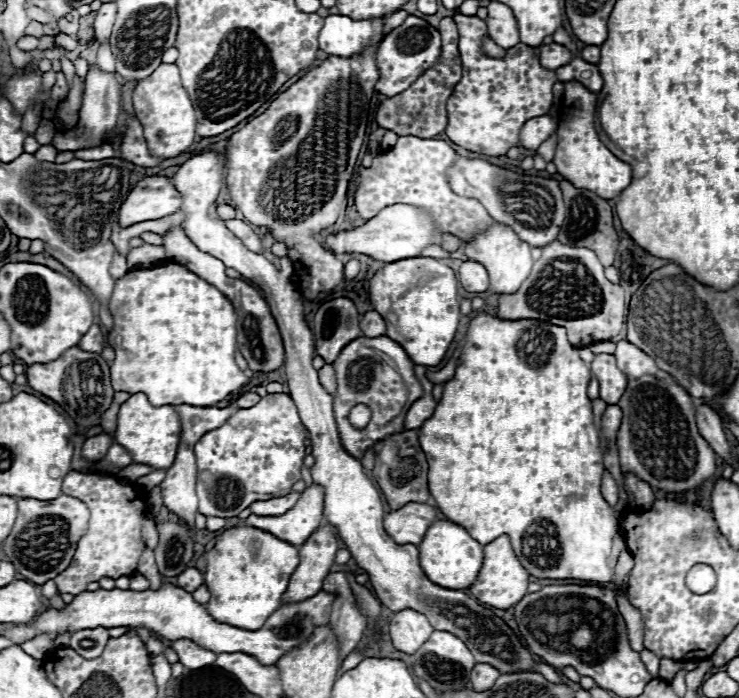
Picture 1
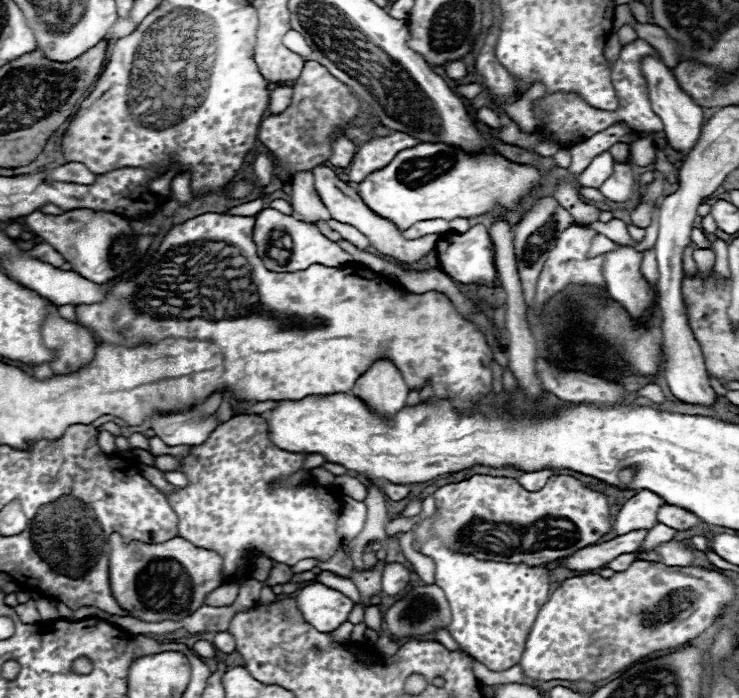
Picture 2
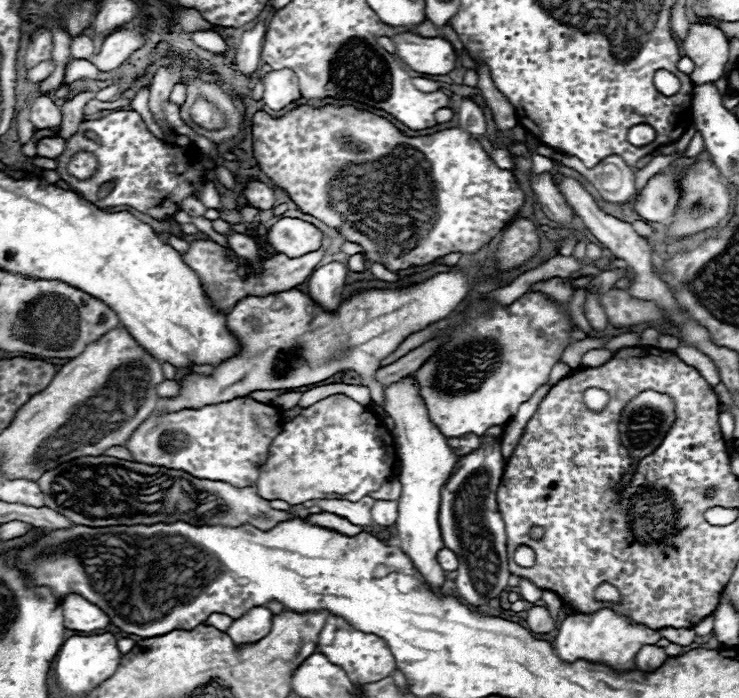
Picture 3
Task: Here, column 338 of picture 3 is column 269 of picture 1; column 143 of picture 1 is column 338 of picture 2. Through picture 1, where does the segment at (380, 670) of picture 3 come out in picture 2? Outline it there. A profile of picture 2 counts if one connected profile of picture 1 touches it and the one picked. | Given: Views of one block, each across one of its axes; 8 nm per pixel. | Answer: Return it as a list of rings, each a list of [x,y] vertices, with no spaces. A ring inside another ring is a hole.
[[[310,582],[298,590],[298,608],[304,620],[318,632],[332,632],[348,620],[354,602],[342,592],[332,590],[320,582]]]

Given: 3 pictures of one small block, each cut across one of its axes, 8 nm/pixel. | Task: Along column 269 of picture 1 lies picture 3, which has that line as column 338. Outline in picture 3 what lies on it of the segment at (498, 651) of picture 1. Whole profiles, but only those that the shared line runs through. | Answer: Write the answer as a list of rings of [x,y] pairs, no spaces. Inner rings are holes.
[[[330,262],[316,268],[308,278],[310,298],[314,298],[320,306],[328,310],[336,310],[336,306],[340,306],[342,300],[346,272],[348,268],[342,262]]]

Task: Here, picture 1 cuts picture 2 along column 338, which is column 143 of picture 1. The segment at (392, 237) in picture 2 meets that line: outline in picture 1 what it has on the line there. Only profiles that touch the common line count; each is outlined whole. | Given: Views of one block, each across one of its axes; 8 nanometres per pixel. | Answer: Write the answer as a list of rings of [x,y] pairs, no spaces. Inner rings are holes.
[[[148,176],[140,180],[122,202],[118,212],[118,224],[126,228],[136,222],[164,218],[178,212],[180,204],[182,194],[172,186],[170,178]]]

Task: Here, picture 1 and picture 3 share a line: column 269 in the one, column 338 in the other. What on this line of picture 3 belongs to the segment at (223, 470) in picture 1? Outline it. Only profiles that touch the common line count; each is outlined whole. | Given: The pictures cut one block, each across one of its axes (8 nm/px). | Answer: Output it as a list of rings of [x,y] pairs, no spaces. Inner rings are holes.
[[[344,394],[328,396],[316,402],[310,408],[304,408],[300,416],[292,422],[282,424],[282,432],[272,440],[268,448],[268,458],[256,480],[260,498],[264,500],[284,500],[288,504],[302,504],[306,500],[350,500],[358,502],[360,498],[376,492],[384,482],[392,478],[396,464],[394,438],[386,426],[362,404],[354,402]]]

